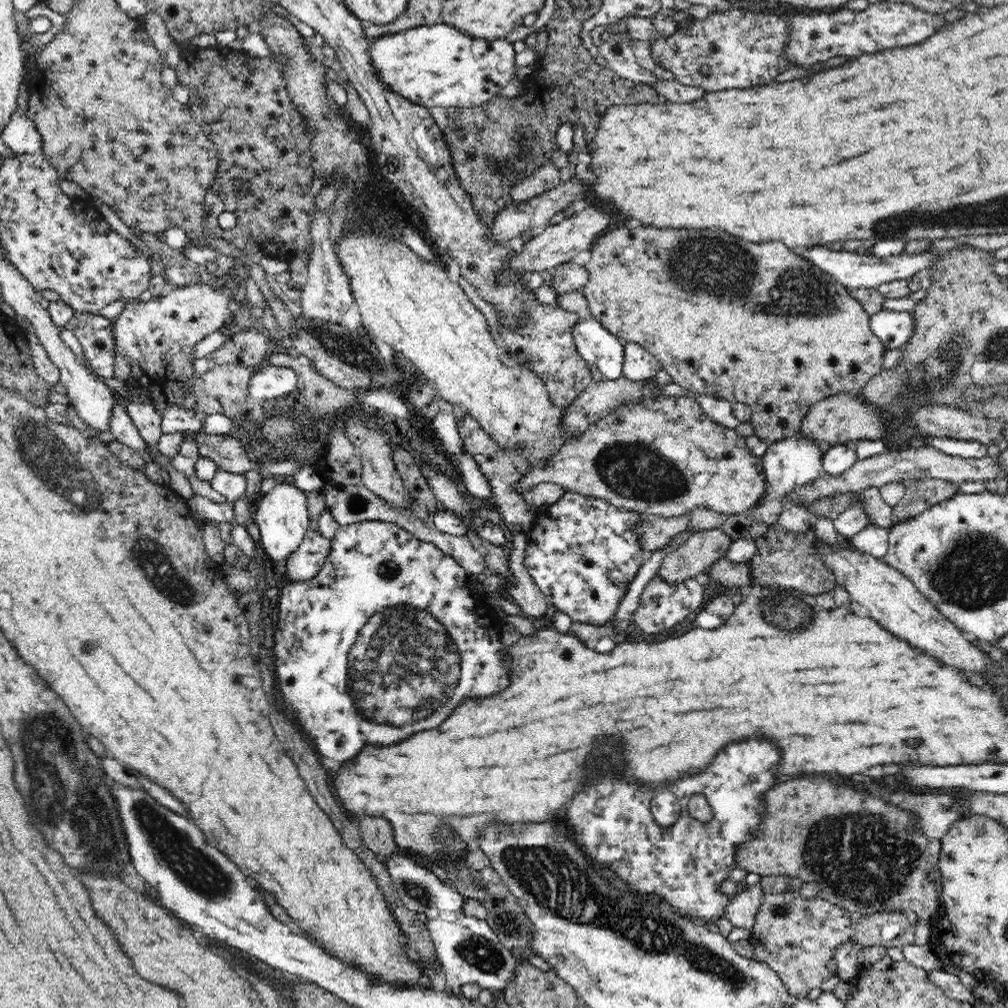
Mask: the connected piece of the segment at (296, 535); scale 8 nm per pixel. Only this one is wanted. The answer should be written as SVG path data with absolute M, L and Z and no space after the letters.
M292 482L276 483L272 490L262 494L254 519L259 524L261 544L270 559L281 562L300 546L311 520L307 496L307 492Z

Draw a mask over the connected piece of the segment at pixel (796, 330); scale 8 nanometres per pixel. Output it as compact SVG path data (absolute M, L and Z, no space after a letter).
M644 225L636 228L620 226L618 229L600 237L591 247L590 282L582 289L587 297L589 309L596 321L603 324L619 339L625 338L641 344L651 352L662 364L673 382L686 388L712 395L718 400L728 402L743 402L752 410L750 423L756 435L767 445L784 440L801 430L804 418L812 406L827 396L836 393L862 390L876 375L883 373L884 356L887 346L883 339L872 330L871 314L865 310L859 299L851 295L851 291L844 283L836 280L828 271L822 270L815 262L805 255L796 254L792 248L786 248L782 240L772 242L748 242L736 238L720 228L704 228L704 232L696 228L664 228L664 226Z

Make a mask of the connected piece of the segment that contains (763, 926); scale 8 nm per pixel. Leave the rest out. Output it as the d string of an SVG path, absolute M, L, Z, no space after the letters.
M796 891L763 896L763 903L755 918L755 926L750 935L754 947L754 957L767 962L784 981L786 988L794 996L807 996L812 988L822 986L831 977L826 963L833 958L834 948L841 942L852 940L854 924L850 921L849 912L836 907L818 897L806 899Z

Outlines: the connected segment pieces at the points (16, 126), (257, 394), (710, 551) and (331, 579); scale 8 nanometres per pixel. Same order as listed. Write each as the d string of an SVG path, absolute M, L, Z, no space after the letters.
M18 109L4 129L3 140L16 156L43 156L44 139L36 123L27 115L27 111Z
M264 365L254 371L248 393L260 401L296 395L300 376L288 366Z
M720 526L696 531L662 559L658 573L668 582L688 580L697 572L704 572L708 566L726 557L733 542Z
M366 520L341 526L335 532L331 539L330 552L326 556L320 572L312 580L305 583L287 584L282 588L278 604L280 612L278 628L274 634L275 644L272 645L274 653L276 653L275 675L279 680L282 698L287 701L288 707L292 703L292 709L299 712L299 720L304 726L302 728L304 734L311 741L312 738L316 738L316 744L318 744L316 750L318 750L318 754L324 756L321 759L324 768L336 771L340 764L354 762L366 746L388 748L388 746L408 740L408 736L414 736L418 732L436 730L464 702L492 698L492 696L502 694L506 688L510 688L510 684L512 684L510 668L514 667L516 659L512 657L512 648L505 648L500 641L503 624L500 622L499 616L492 611L482 591L476 591L477 587L479 584L474 580L473 575L464 570L452 555L446 554L434 543L416 538L414 534L410 534L401 526L390 522Z

